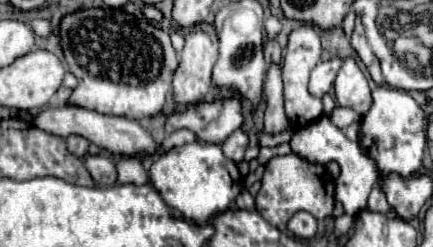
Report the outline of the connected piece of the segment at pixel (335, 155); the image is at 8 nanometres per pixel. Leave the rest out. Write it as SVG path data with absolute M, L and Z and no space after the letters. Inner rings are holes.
M327 117L317 119L315 123L309 123L307 127L301 127L297 131L293 131L291 141L289 141L291 149L295 155L311 161L311 163L329 163L329 161L337 161L341 169L340 176L335 180L335 199L343 203L345 213L347 215L357 215L359 211L365 209L365 201L375 185L375 177L377 177L377 165L375 161L367 155L367 151L361 149L361 145L357 141L349 141L341 129L337 129Z

